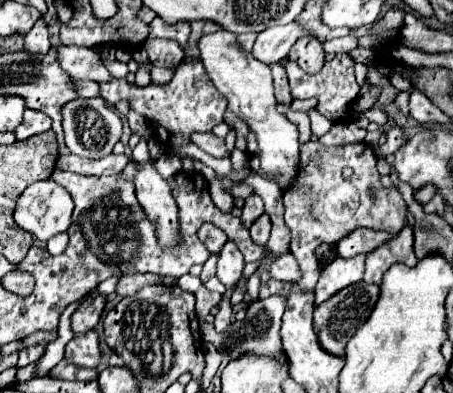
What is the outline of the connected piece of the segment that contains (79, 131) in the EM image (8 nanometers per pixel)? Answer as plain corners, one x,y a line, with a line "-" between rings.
76,98
62,108
62,128
66,134
66,146
72,154
82,158
102,158
112,152
114,144
122,136
122,120
114,108
110,108
102,98

